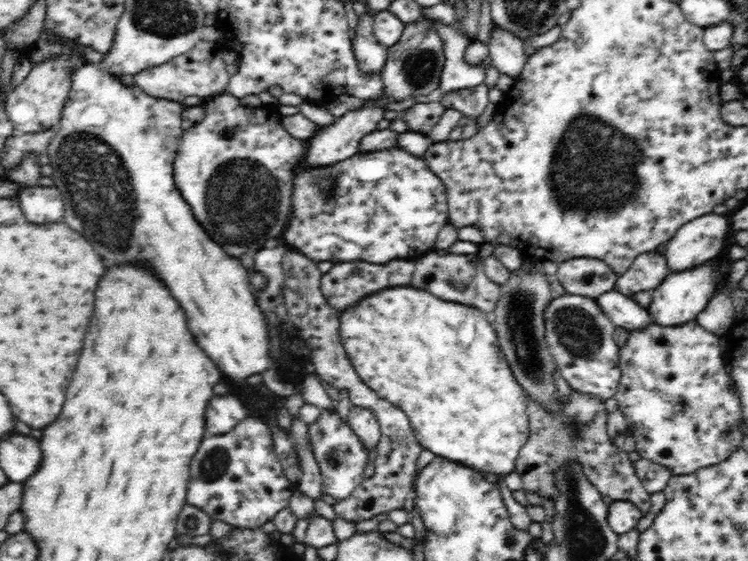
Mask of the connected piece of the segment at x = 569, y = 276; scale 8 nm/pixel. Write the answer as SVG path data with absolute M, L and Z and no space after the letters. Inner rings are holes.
M578 258L558 263L558 274L554 278L567 293L594 299L604 292L614 291L618 274L602 260Z

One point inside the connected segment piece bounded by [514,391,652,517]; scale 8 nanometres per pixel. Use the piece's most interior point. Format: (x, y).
(577, 431)

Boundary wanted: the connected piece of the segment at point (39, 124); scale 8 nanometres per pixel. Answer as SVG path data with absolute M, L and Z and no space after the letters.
M50 56L48 60L38 62L36 66L32 66L28 76L6 96L5 111L14 129L26 134L32 134L32 132L42 132L42 130L48 130L48 128L59 124L71 89L71 74L73 68L79 65L80 59L83 58L77 58L77 56Z

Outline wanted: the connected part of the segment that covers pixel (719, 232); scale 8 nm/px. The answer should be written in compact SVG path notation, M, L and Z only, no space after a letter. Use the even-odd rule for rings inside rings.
M712 212L690 220L688 224L679 228L674 238L667 243L668 248L663 256L668 262L669 271L682 273L716 259L720 252L727 249L731 242L732 233L729 214L718 215Z

